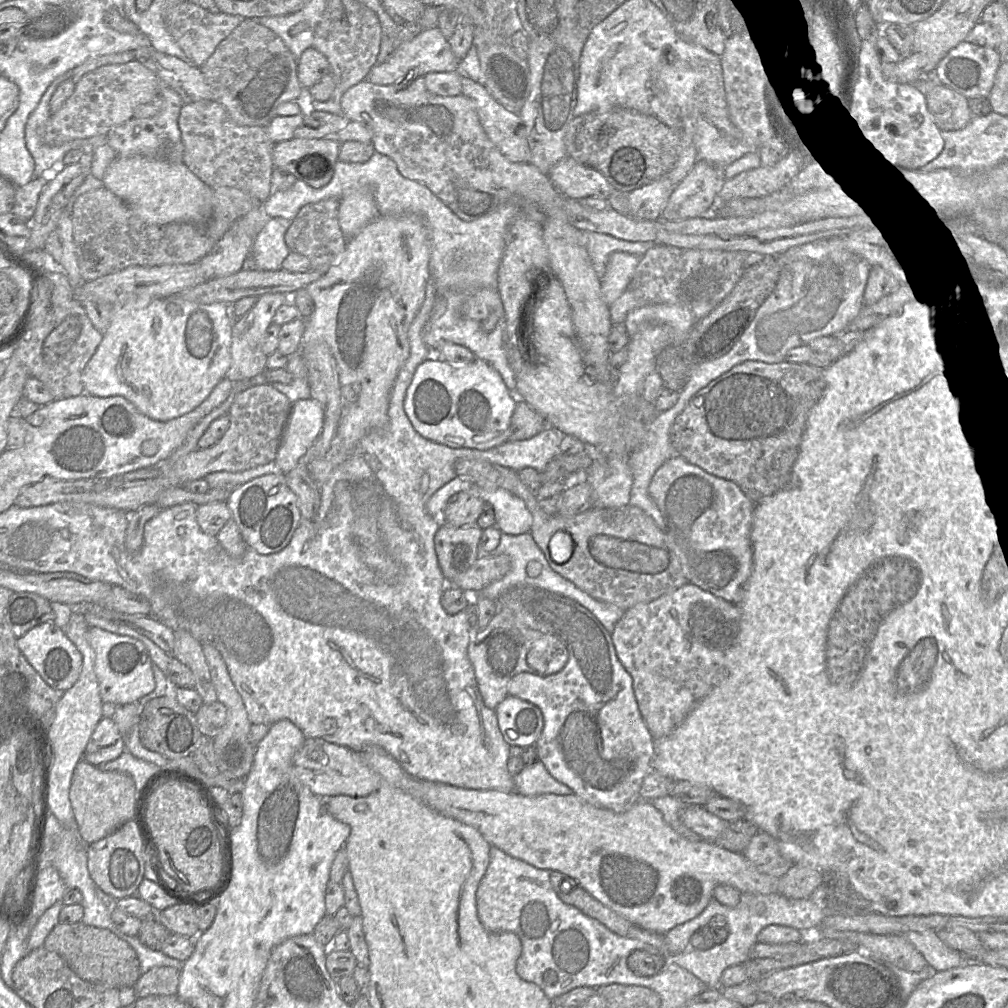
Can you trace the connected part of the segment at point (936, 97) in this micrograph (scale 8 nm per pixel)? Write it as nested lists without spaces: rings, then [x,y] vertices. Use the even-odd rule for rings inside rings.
[[[936,85],[925,98],[928,111],[940,131],[961,130],[970,122],[968,99],[951,89]]]

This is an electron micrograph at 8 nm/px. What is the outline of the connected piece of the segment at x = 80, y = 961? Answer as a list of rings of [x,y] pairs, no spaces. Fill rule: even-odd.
[[[81,921],[58,923],[47,936],[44,947],[59,954],[80,978],[95,984],[118,989],[133,987],[141,975],[137,953],[125,940],[108,929],[85,925]]]

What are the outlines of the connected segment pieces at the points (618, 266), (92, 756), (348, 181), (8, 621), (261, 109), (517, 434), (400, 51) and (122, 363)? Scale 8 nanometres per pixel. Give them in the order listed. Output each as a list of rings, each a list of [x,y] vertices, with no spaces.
[[[614,252],[608,259],[601,277],[602,297],[607,305],[613,304],[628,287],[640,257],[626,252]]]
[[[102,718],[95,727],[84,751],[83,760],[98,766],[119,757],[125,750],[124,738],[112,718]]]
[[[378,152],[364,163],[338,160],[331,180],[321,188],[313,188],[297,179],[287,190],[274,190],[265,200],[263,211],[269,218],[283,217],[293,221],[303,206],[328,198],[341,199],[364,185],[373,190],[380,216],[415,214],[424,220],[430,234],[430,279],[438,292],[459,289],[474,294],[475,290],[497,287],[508,226],[514,218],[525,216],[521,205],[504,203],[477,220],[463,221],[425,185],[403,177],[392,159]]]
[[[15,592],[9,598],[2,624],[6,624],[14,636],[19,638],[33,627],[45,622],[53,622],[54,619],[55,614],[50,606],[50,601],[34,593]]]
[[[244,19],[200,66],[204,79],[212,91],[212,100],[221,104],[230,118],[242,126],[267,126],[275,117],[276,108],[289,101],[296,101],[302,86],[297,77],[297,61],[283,40],[262,24]]]
[[[517,399],[516,408],[511,418],[507,442],[530,439],[541,432],[547,425],[543,416],[525,401]]]
[[[438,27],[425,29],[416,37],[400,43],[384,62],[374,65],[366,80],[376,85],[403,86],[420,76],[433,72],[459,70],[460,61],[454,56],[449,40]]]
[[[178,295],[154,298],[142,308],[113,306],[108,328],[81,374],[86,394],[122,396],[148,418],[166,422],[199,406],[225,378],[231,365],[232,320],[230,304],[200,304]]]

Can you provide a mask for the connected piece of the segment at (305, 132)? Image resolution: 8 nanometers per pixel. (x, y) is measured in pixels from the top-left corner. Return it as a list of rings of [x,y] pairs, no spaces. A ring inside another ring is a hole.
[[[314,110],[311,114],[304,116],[303,123],[294,131],[294,138],[333,137],[348,122],[343,115]]]

